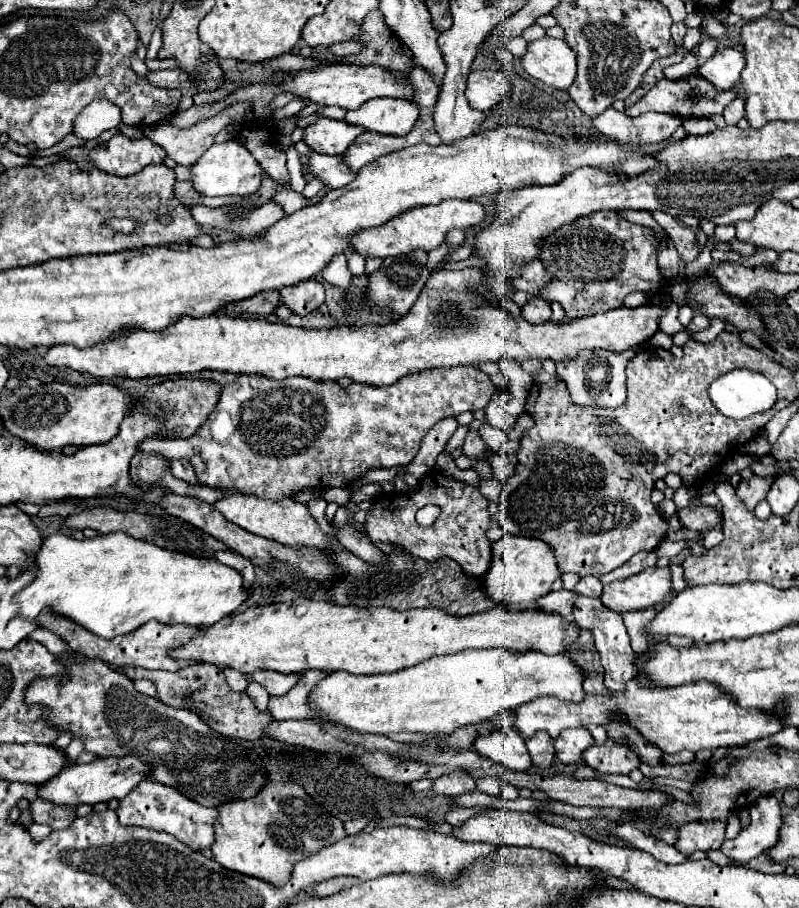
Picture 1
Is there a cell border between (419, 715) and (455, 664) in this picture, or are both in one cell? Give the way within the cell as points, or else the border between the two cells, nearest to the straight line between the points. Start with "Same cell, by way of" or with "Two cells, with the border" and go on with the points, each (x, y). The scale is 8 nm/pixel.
Same cell, by way of (442, 705)

